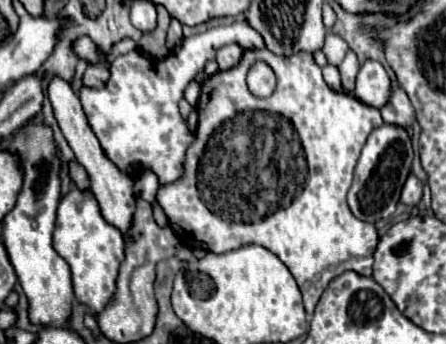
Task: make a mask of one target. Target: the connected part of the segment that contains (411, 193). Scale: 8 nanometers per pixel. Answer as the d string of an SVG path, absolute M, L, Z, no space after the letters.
M411 174L403 186L403 192L401 192L401 202L407 204L407 206L417 206L423 198L423 184Z

